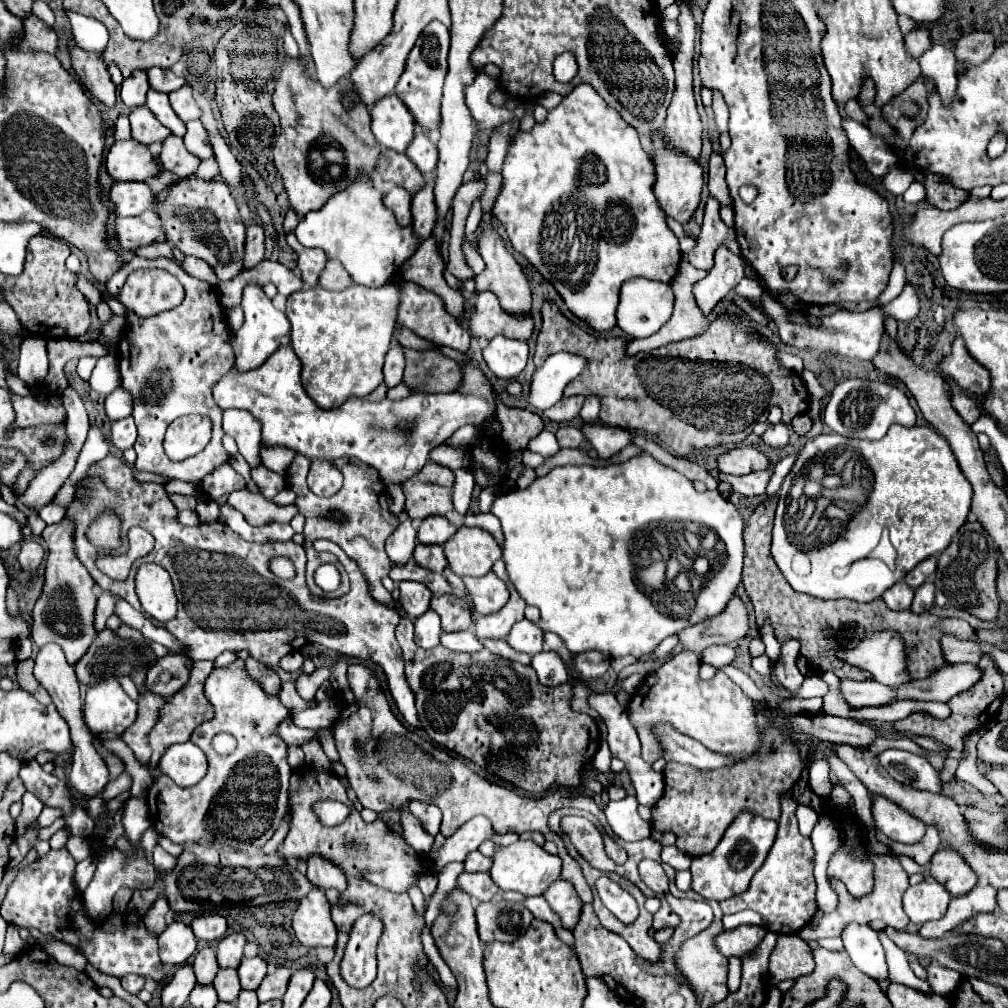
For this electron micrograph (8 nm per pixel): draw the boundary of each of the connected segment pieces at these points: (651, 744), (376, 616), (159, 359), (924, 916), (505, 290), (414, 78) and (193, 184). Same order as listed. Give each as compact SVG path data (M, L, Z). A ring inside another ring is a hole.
M679 652L661 664L657 672L645 676L627 704L629 720L639 732L642 757L650 765L663 757L663 750L653 732L657 722L673 724L681 734L699 740L711 752L729 756L735 762L747 760L761 750L761 730L755 708L757 704L721 670L717 670L711 680L701 680L699 666L699 654Z
M111 454L89 468L89 478L79 488L77 496L83 500L75 500L69 506L67 514L75 520L75 550L79 560L87 566L89 574L101 588L125 598L137 610L141 610L141 604L135 594L133 576L139 564L133 566L129 578L123 582L99 572L95 559L99 557L100 551L89 542L87 528L105 510L125 508L125 530L131 526L141 526L153 534L155 548L147 558L143 558L143 562L155 562L167 568L179 598L177 616L171 622L159 626L167 628L177 640L181 640L193 660L215 660L225 650L247 650L249 656L257 658L259 662L277 666L279 660L291 650L295 652L303 644L321 644L343 656L355 656L379 664L387 674L387 686L403 718L415 728L421 726L413 702L413 692L403 676L403 658L395 640L399 614L391 606L371 600L367 582L357 570L355 560L351 560L335 542L319 539L323 540L323 550L322 542L314 541L313 547L318 552L333 552L339 558L339 562L351 576L351 592L341 598L315 598L305 586L303 546L297 546L293 542L247 542L221 522L181 526L177 522L177 508L167 498L165 486L139 482L133 476L131 468ZM277 556L293 562L297 572L295 578L283 580L271 572L269 564Z
M133 256L123 268L119 268L107 280L107 292L111 296L119 296L127 274L137 268L165 268L179 278L185 286L185 300L167 312L141 318L133 310L127 310L127 328L123 338L117 344L115 356L119 358L119 372L121 372L121 388L127 388L133 396L133 420L137 424L139 436L135 442L137 462L135 468L165 474L169 478L195 482L213 472L221 464L229 462L229 452L223 448L223 428L221 428L221 414L223 410L215 404L211 396L211 386L219 380L219 374L227 372L235 362L235 352L231 348L231 330L225 318L225 312L219 302L217 290L189 276L175 260L169 258L141 258ZM183 414L205 414L213 420L213 438L207 448L187 460L173 462L167 458L163 450L163 434L167 426Z
M923 880L909 886L903 896L903 908L911 922L925 924L929 920L939 920L951 902L951 894L937 880Z
M485 224L483 226L483 234L481 234L481 240L479 240L479 252L485 260L485 270L481 274L477 274L473 280L475 280L475 292L481 292L481 290L489 290L493 292L499 302L501 302L501 308L513 316L531 316L531 304L533 304L533 298L531 298L531 290L529 290L529 284L527 284L527 278L525 278L525 272L521 270L521 266L517 264L517 260L507 252L503 240L497 236L497 232L491 228L491 224Z
M431 22L415 42L415 48L411 50L407 58L407 66L403 76L399 78L395 86L395 94L405 102L409 112L413 114L415 122L423 128L437 128L441 124L441 96L443 96L443 82L449 70L447 64L449 54L449 30L441 22Z
M197 174L179 178L169 186L167 198L159 208L161 226L167 240L187 256L197 256L213 266L219 280L233 278L243 266L243 242L245 242L245 224L239 216L235 200L227 184L219 180L205 180Z

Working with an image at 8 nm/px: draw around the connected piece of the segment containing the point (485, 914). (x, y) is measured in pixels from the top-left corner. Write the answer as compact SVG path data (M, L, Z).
M481 902L475 908L477 930L481 942L513 942L521 938L531 926L533 914L523 910L507 908L505 902Z

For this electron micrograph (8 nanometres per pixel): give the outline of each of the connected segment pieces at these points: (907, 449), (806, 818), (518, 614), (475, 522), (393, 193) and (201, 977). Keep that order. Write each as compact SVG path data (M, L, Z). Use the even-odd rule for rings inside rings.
M893 424L883 440L848 439L841 435L821 434L817 438L808 440L805 448L799 452L799 458L791 469L791 476L785 476L787 484L781 484L783 492L779 498L779 506L775 512L775 526L773 526L773 558L787 578L787 582L803 594L811 594L821 600L833 598L847 598L855 602L873 602L883 596L893 584L885 584L885 588L871 588L861 586L861 582L845 580L849 572L849 560L861 560L869 556L873 544L877 544L877 536L881 528L889 528L891 542L897 550L895 570L893 576L901 580L909 570L913 570L919 562L927 560L929 556L941 554L951 538L967 520L969 504L971 504L971 486L965 480L959 464L943 436L933 432L927 426L913 426L905 428ZM844 445L859 450L861 458L873 472L871 480L871 496L847 520L847 528L839 532L839 536L813 534L805 530L803 522L803 506L789 508L785 504L787 492L791 492L791 480L821 454L831 452L836 447ZM821 536L821 540L819 540Z
M799 804L797 810L795 810L795 816L797 816L797 820L799 820L799 832L801 832L803 836L809 836L811 830L813 830L813 826L817 824L817 818L819 818L817 812L815 812L813 808L805 806L805 804Z
M501 559L495 566L493 566L493 572L497 572L497 576L503 577L503 580L509 588L511 588L511 598L509 602L497 610L497 612L491 612L487 616L477 616L475 618L475 636L479 640L485 640L485 638L505 638L511 630L511 626L519 620L523 620L523 610L525 610L525 600L517 596L513 584L509 581L507 570L505 570L505 563Z
M491 513L466 514L464 524L469 527L477 526L490 532L498 544L502 547L504 536L500 521Z
M399 186L391 188L385 196L383 196L383 204L395 214L395 220L399 226L409 226L411 224L411 212L409 212L409 204L411 204L411 194Z
M205 946L201 948L195 958L193 958L193 970L195 970L195 978L197 978L197 984L211 984L213 978L217 976L219 972L219 964L217 964L217 958L215 958L215 950Z

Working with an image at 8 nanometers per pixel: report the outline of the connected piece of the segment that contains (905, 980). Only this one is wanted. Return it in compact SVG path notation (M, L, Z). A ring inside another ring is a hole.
M879 932L881 936L881 944L885 948L885 954L887 954L887 966L889 966L889 982L895 982L895 984L903 984L903 986L909 986L909 988L915 988L919 992L925 992L925 994L933 994L931 986L927 980L921 980L915 976L915 972L911 970L909 962L907 962L907 956L905 952L893 944L883 932Z

